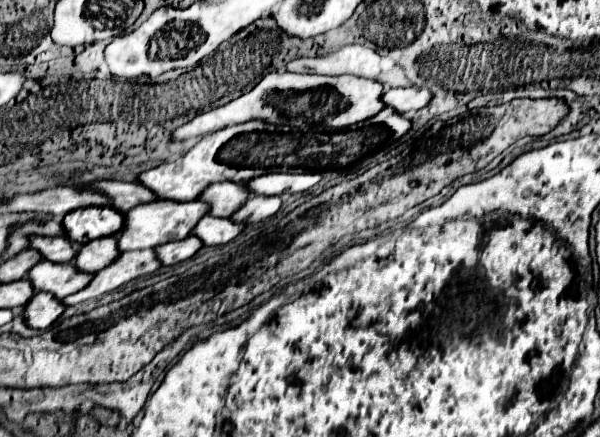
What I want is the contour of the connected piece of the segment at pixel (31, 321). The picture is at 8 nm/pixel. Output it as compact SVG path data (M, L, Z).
M36 293L30 305L22 307L22 321L30 329L46 329L64 313L64 305L50 293Z

